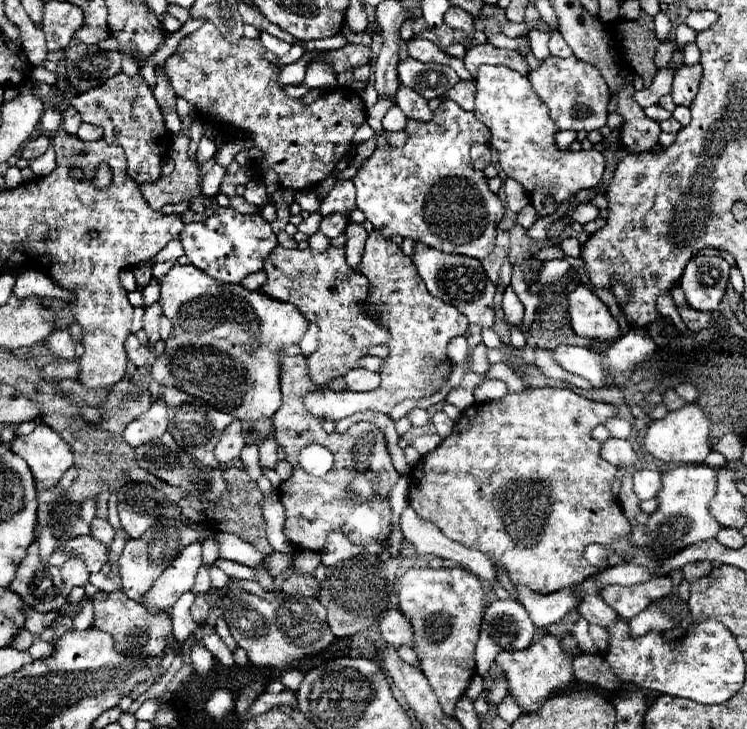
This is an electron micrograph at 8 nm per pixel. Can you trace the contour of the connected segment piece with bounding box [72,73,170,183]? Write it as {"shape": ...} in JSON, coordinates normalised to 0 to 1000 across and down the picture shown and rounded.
{"shape":[[[166,100],[153,103],[134,119],[126,119],[96,136],[96,144],[110,158],[110,166],[134,171],[139,177],[139,191],[145,196],[161,196],[171,218],[171,237],[182,251],[209,248],[214,243],[217,218],[222,215],[228,199],[228,182],[220,174],[217,152],[206,136],[203,122],[190,106],[171,106]]]}

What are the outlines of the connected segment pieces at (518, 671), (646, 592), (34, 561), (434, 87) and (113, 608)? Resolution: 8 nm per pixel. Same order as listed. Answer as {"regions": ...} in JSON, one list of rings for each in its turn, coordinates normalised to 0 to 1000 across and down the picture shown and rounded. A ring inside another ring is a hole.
{"regions":[[[[728,871],[710,888],[699,893],[677,893],[667,898],[667,912],[677,920],[677,931],[683,940],[683,953],[693,962],[699,978],[715,978],[720,975],[742,948],[752,948],[758,942],[771,940],[766,904],[752,893],[747,874]]],[[[878,791],[859,802],[843,802],[843,805],[811,802],[811,808],[806,808],[803,816],[825,841],[830,841],[830,846],[846,849],[859,835],[865,835],[865,830],[894,816],[897,811],[900,811],[897,791]]],[[[46,742],[37,750],[37,761],[27,772],[21,791],[11,808],[24,813],[40,833],[48,833],[78,819],[86,808],[86,797],[80,791],[80,778],[56,772],[51,745]]],[[[552,78],[533,86],[533,106],[538,117],[552,119],[570,139],[592,133],[616,111],[608,95],[589,86],[562,86]]],[[[131,811],[123,819],[126,830],[126,852],[123,863],[147,868],[153,877],[153,890],[163,898],[185,901],[187,907],[193,904],[217,904],[222,890],[225,890],[225,877],[230,874],[230,852],[228,846],[220,844],[203,844],[198,841],[190,830],[169,819],[166,811],[153,811],[153,813],[139,813]]]]}

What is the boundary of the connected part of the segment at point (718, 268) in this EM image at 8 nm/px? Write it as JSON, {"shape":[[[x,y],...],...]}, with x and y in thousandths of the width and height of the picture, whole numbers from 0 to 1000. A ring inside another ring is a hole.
{"shape":[[[934,350],[921,358],[910,394],[918,413],[932,427],[959,427],[977,380],[977,364],[967,353]]]}

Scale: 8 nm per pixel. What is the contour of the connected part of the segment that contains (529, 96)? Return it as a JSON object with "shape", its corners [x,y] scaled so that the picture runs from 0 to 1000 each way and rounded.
{"shape":[[[645,89],[637,103],[637,147],[635,158],[659,180],[659,202],[667,207],[667,221],[675,237],[710,265],[720,298],[739,295],[744,284],[776,259],[798,257],[809,240],[809,213],[790,207],[750,207],[742,199],[747,174],[739,169],[731,144],[710,119],[710,111],[683,92]]]}

